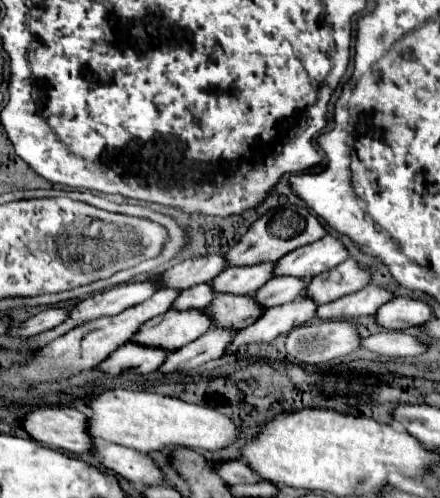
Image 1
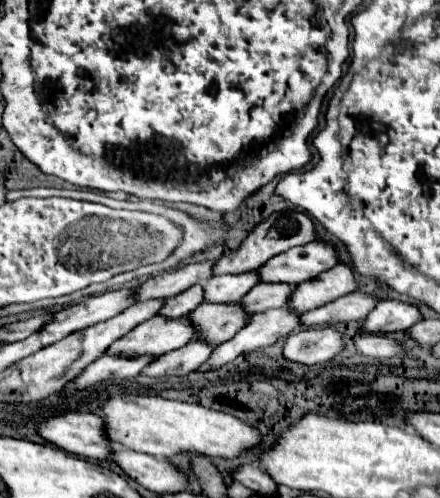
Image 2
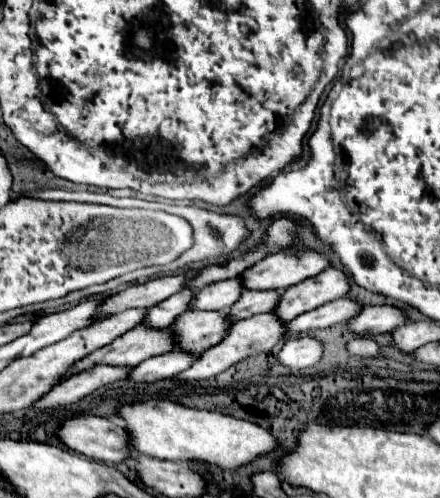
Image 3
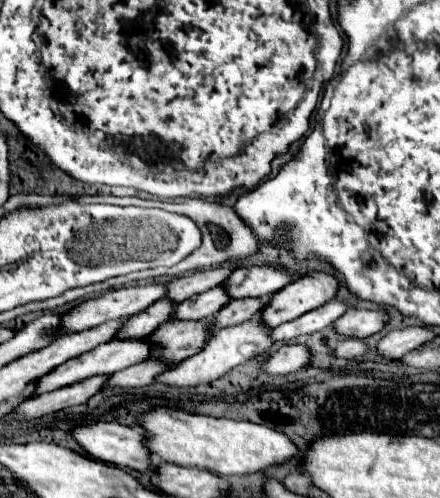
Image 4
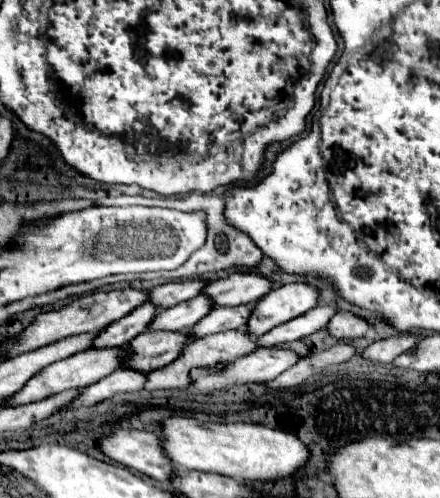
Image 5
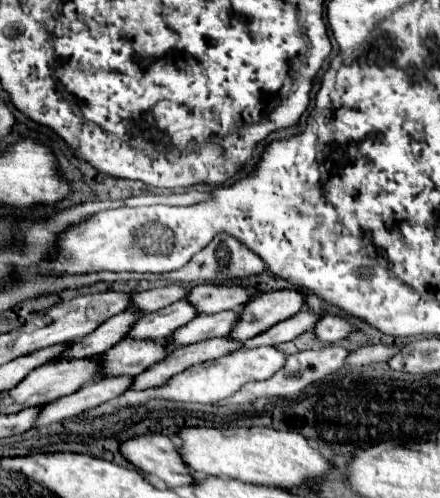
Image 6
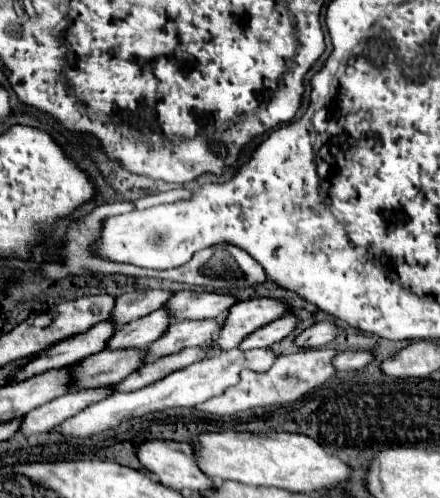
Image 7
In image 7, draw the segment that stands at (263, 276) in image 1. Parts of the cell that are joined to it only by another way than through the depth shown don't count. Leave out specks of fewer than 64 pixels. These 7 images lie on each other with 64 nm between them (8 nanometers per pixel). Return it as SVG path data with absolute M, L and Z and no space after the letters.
M160 308L144 318L128 322L118 328L118 332L110 338L108 348L146 348L148 344L156 342L166 328L172 324L172 316L168 308Z

